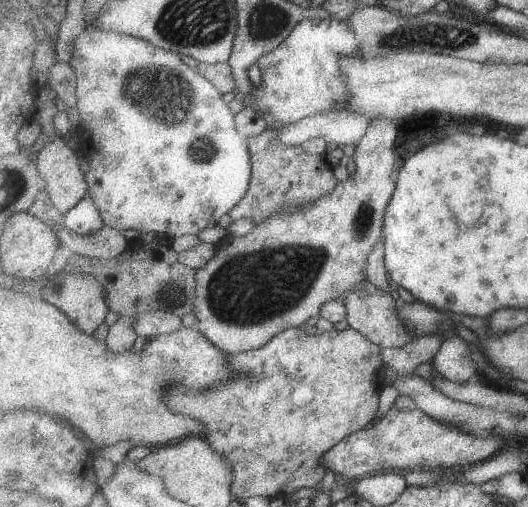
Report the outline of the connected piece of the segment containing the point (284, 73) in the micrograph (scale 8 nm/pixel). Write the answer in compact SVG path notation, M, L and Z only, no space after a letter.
M307 19L301 21L275 50L264 54L257 60L261 72L261 82L244 96L243 105L246 105L246 108L251 107L250 105L256 101L259 114L262 116L270 114L287 125L313 115L331 111L347 111L350 88L342 71L342 59L344 57L365 58L360 56L361 47L362 44L356 30L347 20Z

